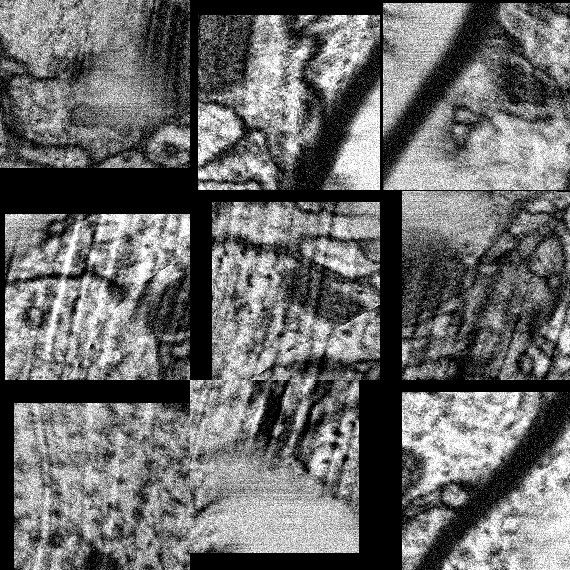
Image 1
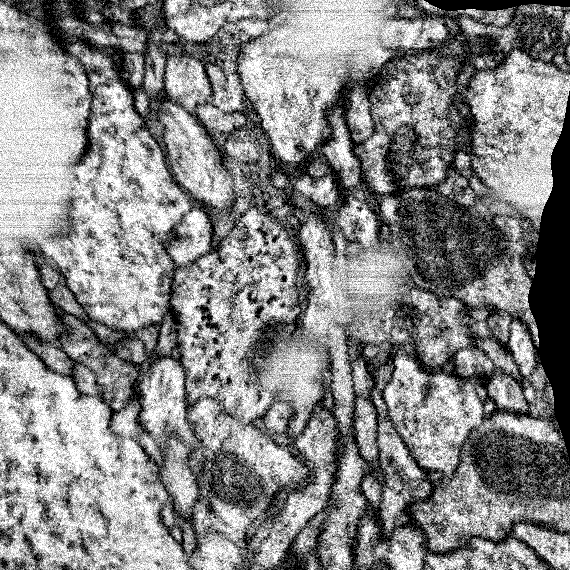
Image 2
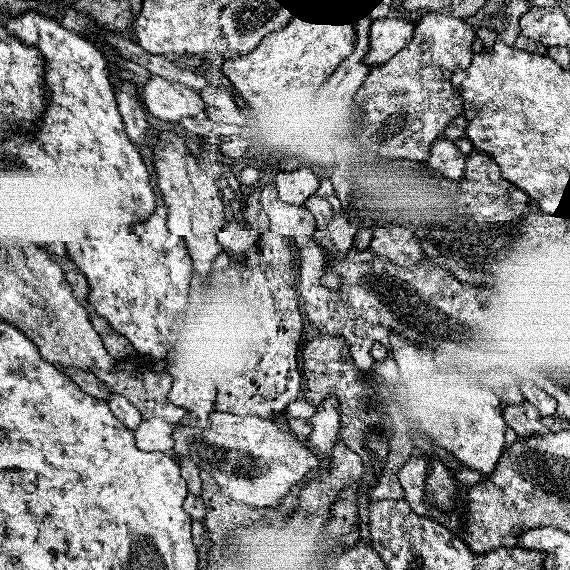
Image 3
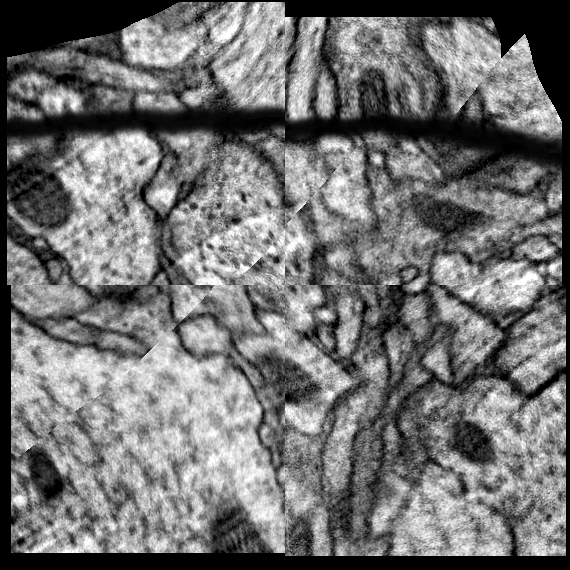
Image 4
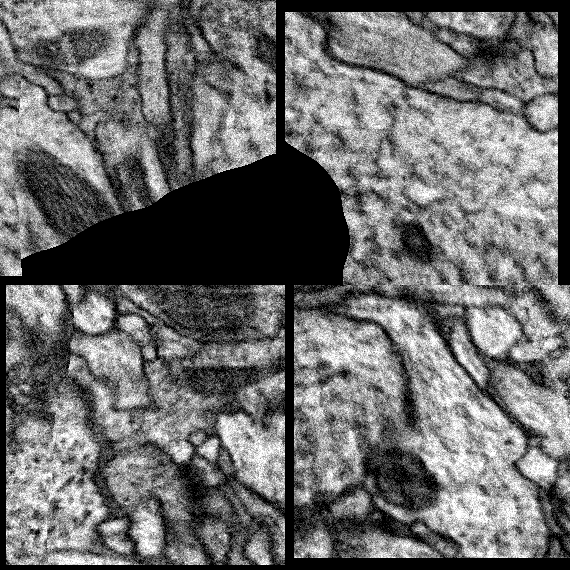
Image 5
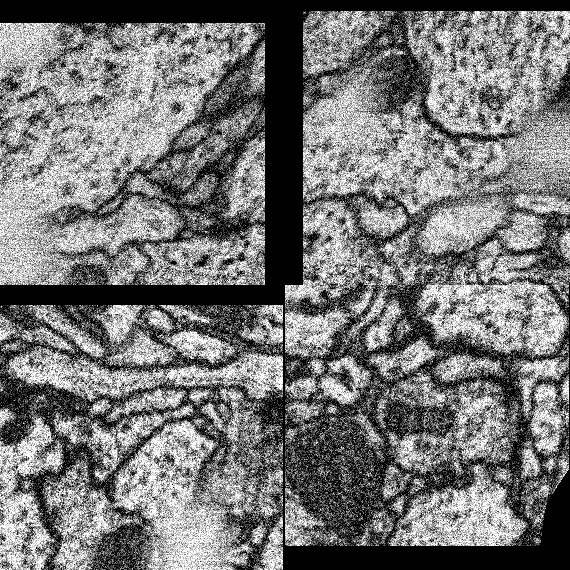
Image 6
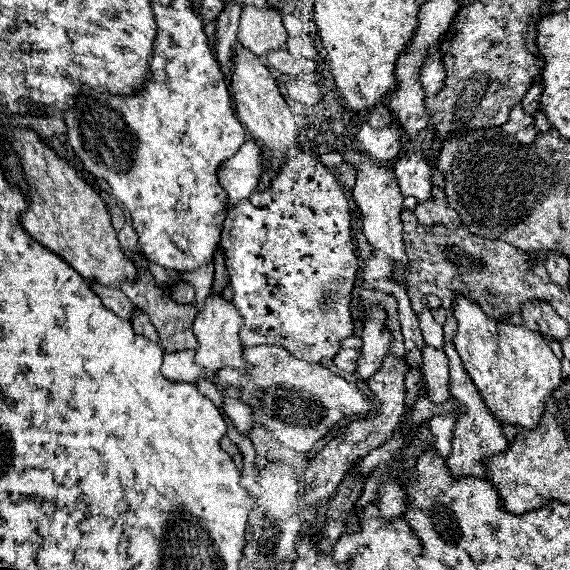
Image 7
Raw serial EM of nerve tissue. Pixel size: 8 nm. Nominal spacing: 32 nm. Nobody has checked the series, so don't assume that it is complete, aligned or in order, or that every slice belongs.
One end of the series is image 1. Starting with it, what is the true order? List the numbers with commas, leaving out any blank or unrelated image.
1, 6, 2, 7, 4, 5, 3

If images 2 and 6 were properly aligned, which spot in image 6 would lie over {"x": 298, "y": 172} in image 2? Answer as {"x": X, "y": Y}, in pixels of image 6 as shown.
{"x": 408, "y": 304}

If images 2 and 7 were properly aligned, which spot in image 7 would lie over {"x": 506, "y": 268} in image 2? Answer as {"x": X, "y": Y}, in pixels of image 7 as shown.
{"x": 557, "y": 208}

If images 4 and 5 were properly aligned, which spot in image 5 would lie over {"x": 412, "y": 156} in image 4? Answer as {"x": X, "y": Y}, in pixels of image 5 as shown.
{"x": 175, "y": 342}

